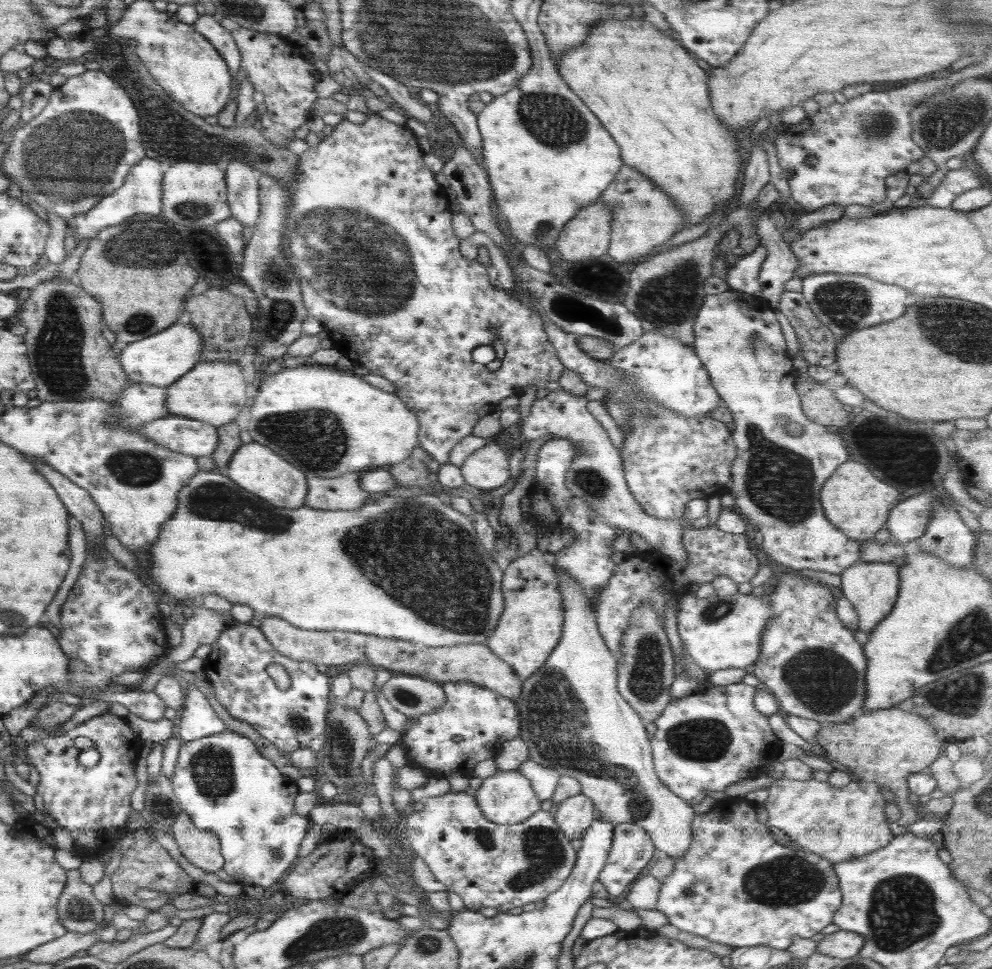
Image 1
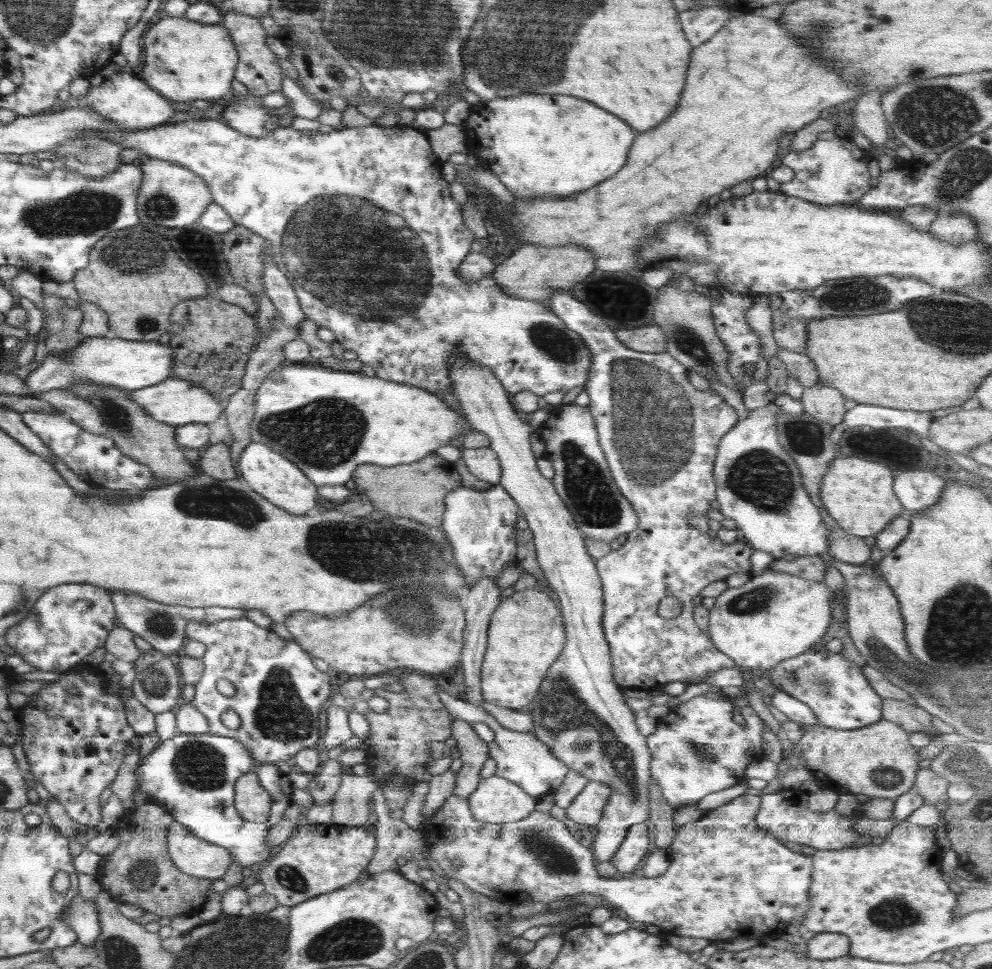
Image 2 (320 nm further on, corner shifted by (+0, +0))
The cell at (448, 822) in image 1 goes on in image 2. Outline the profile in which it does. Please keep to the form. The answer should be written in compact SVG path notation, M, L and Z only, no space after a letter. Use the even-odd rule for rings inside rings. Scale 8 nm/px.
M452 794L436 814L424 818L422 830L432 860L448 878L455 878L471 891L507 906L528 900L550 904L575 894L599 894L629 921L654 924L674 936L707 938L710 943L732 942L733 938L763 940L784 934L786 926L794 920L802 924L805 914L811 909L809 886L813 860L810 855L788 849L784 842L756 825L760 805L760 796L744 794L706 812L702 819L680 827L668 848L671 861L667 871L654 878L633 875L601 877L595 869L591 849L582 846L563 822L549 813L535 811L522 821L500 826L482 823L472 817L467 798ZM455 862L459 862L456 868L453 867Z

